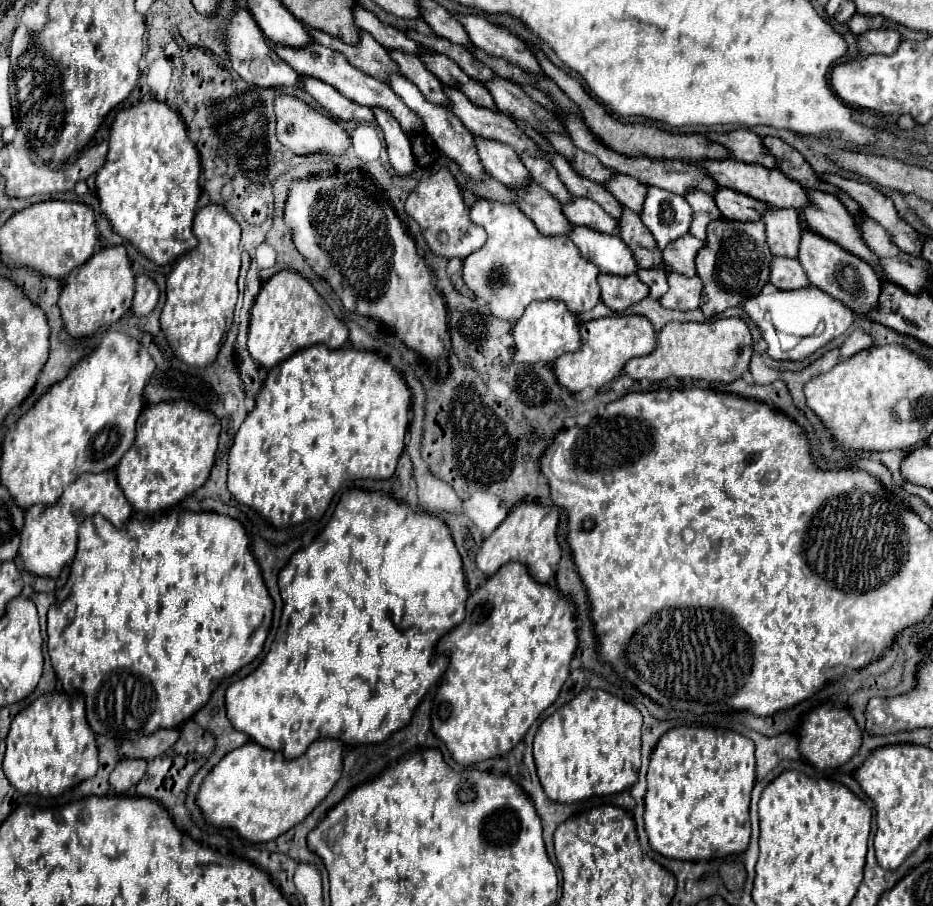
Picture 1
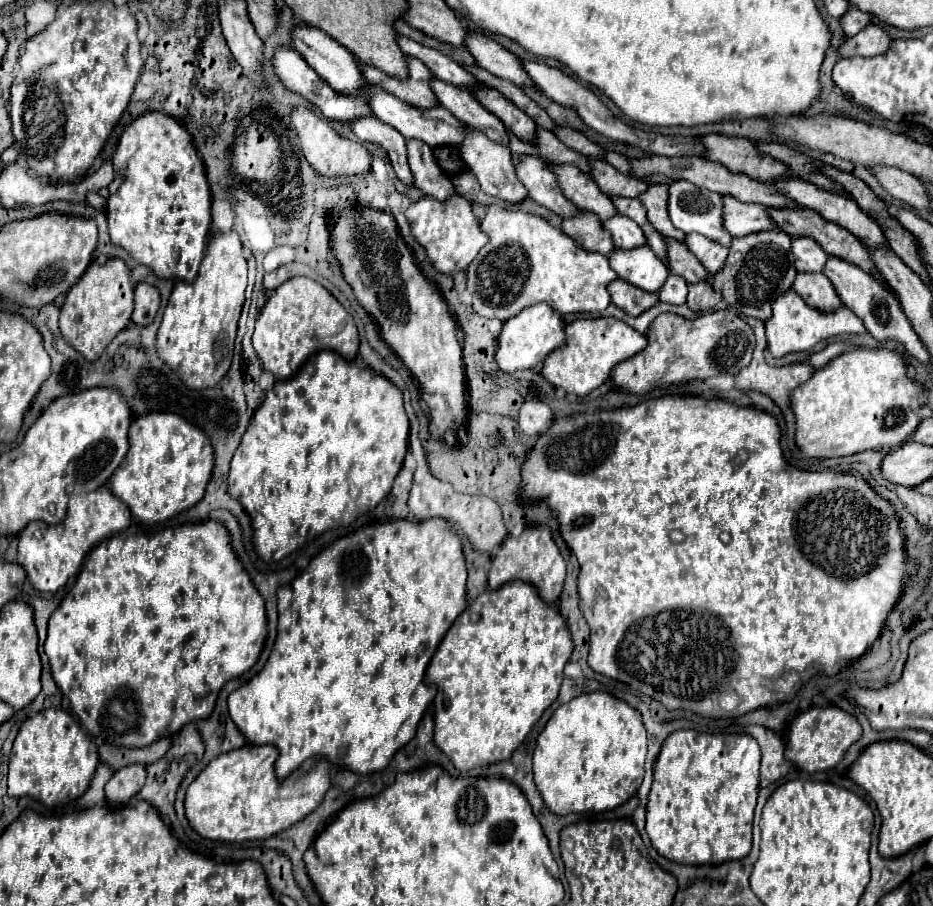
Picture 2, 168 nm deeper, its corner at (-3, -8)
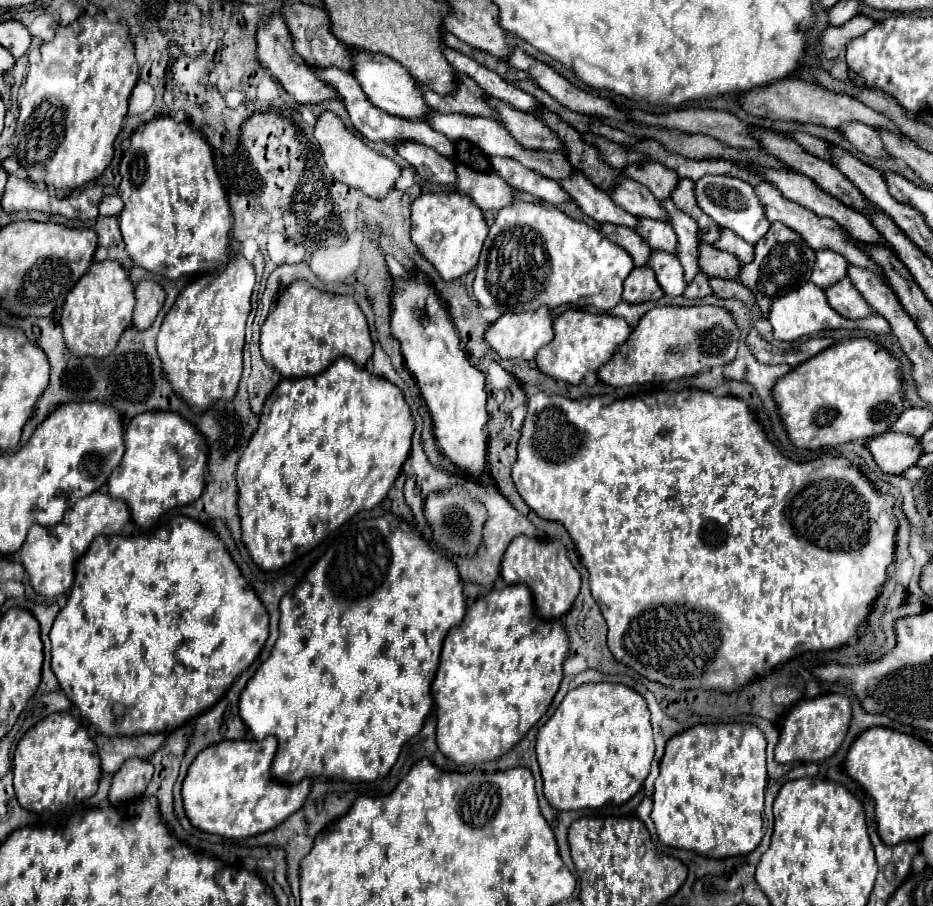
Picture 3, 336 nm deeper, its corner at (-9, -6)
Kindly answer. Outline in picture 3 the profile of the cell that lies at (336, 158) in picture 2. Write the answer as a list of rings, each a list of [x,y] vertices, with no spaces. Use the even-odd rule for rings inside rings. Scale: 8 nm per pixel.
[[[322,112],[316,120],[314,126],[314,138],[320,144],[324,162],[332,174],[334,180],[344,182],[348,186],[354,186],[358,190],[362,190],[364,194],[372,196],[372,198],[384,198],[388,194],[388,190],[394,186],[396,178],[400,176],[400,166],[394,164],[392,160],[388,160],[386,156],[378,154],[376,150],[372,150],[370,146],[366,146],[350,128],[346,128],[342,124],[342,120],[332,114],[332,112]]]

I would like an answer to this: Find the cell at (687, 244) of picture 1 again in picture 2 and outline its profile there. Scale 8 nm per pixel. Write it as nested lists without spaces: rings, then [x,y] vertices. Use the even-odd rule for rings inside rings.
[[[688,234],[684,244],[706,266],[706,270],[710,270],[710,274],[716,274],[726,262],[728,250],[718,242],[712,242],[710,238],[704,238],[700,234]]]

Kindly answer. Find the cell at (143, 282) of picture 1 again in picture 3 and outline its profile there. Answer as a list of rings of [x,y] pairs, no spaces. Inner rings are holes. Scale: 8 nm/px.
[[[144,280],[136,286],[136,310],[134,310],[134,326],[144,330],[152,326],[160,308],[164,306],[164,290],[154,280]]]

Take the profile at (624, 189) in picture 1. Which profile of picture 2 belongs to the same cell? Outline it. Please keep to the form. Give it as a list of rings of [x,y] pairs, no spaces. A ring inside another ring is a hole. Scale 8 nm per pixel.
[[[652,184],[642,196],[640,196],[642,204],[648,210],[648,218],[654,224],[654,228],[674,240],[684,242],[686,234],[682,234],[682,230],[674,230],[674,226],[670,226],[670,216],[666,210],[666,200],[668,200],[668,184]]]

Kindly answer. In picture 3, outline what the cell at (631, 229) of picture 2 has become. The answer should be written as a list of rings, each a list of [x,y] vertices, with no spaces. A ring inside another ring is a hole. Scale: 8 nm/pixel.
[[[640,218],[636,232],[644,242],[648,242],[654,250],[674,252],[676,250],[676,236],[672,236],[672,228],[664,220],[648,220]]]

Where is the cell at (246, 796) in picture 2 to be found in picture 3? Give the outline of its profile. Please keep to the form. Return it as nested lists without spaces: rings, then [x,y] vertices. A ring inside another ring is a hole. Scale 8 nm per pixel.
[[[268,736],[260,742],[238,740],[214,744],[202,750],[188,768],[182,784],[182,798],[186,814],[194,828],[224,838],[250,838],[268,832],[296,814],[312,788],[312,778],[300,784],[282,784],[272,778],[272,760],[278,742]]]

